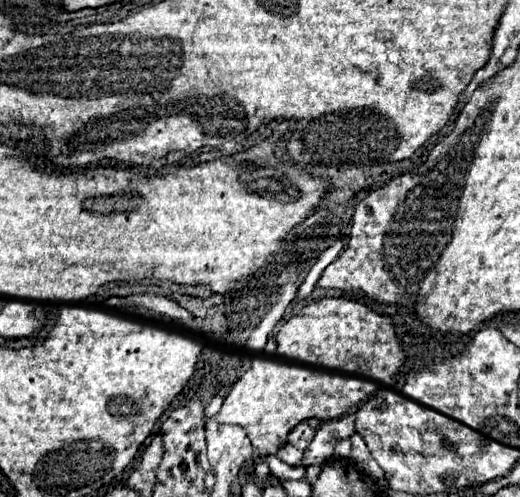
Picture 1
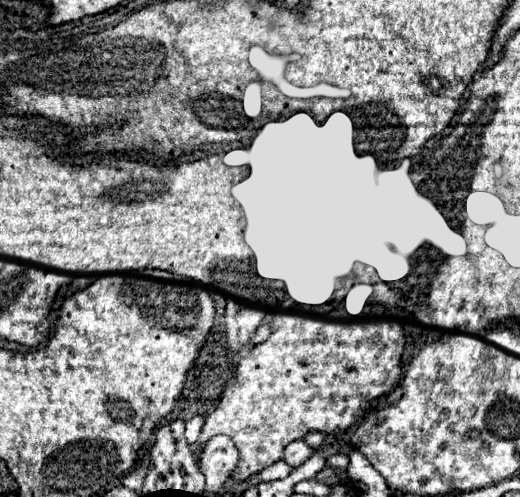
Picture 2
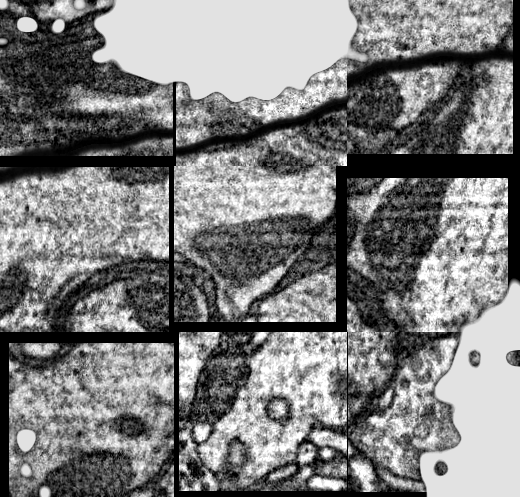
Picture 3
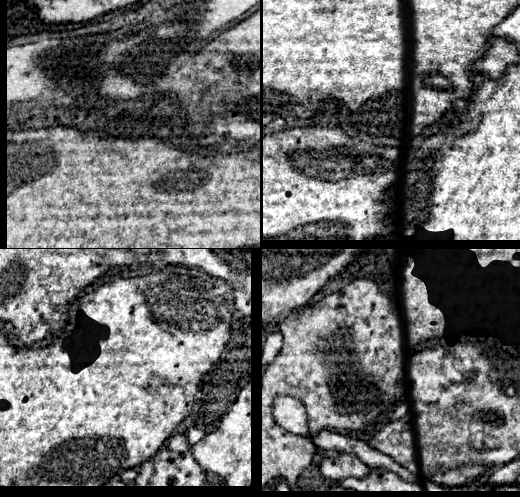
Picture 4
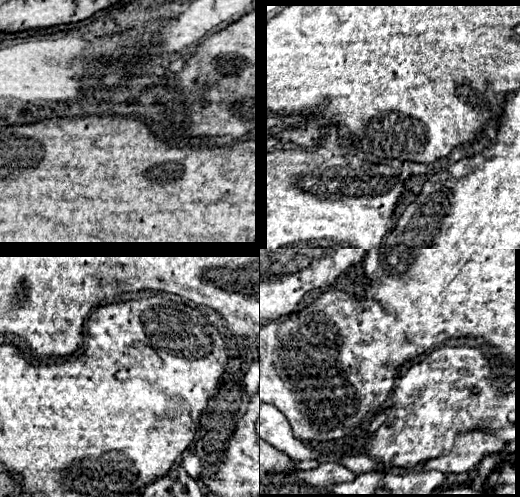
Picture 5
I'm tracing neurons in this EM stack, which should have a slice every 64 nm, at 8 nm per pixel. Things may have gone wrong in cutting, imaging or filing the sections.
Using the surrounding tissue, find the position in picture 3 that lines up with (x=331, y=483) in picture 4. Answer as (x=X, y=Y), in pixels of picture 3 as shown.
(x=320, y=481)

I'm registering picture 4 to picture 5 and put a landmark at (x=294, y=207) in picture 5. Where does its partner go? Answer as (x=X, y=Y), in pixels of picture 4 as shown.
(x=307, y=188)

